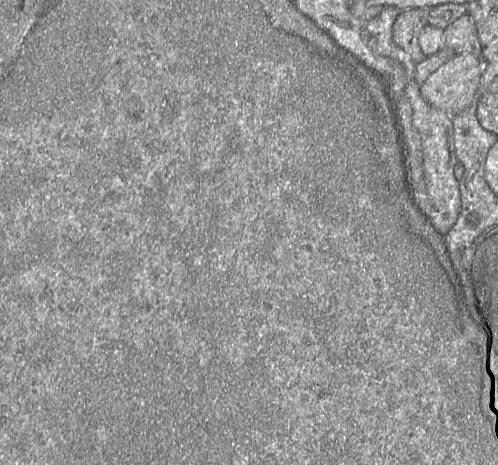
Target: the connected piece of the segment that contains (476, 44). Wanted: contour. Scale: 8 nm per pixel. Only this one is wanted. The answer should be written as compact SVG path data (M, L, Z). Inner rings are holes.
M464 14L449 25L444 32L443 49L457 53L470 53L482 59L482 49L475 24L468 14Z

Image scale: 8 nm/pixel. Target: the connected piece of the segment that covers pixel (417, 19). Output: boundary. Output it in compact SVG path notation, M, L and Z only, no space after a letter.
M429 8L406 9L399 13L393 24L393 41L411 57L415 64L427 57L418 39L422 29L428 25L428 17Z

